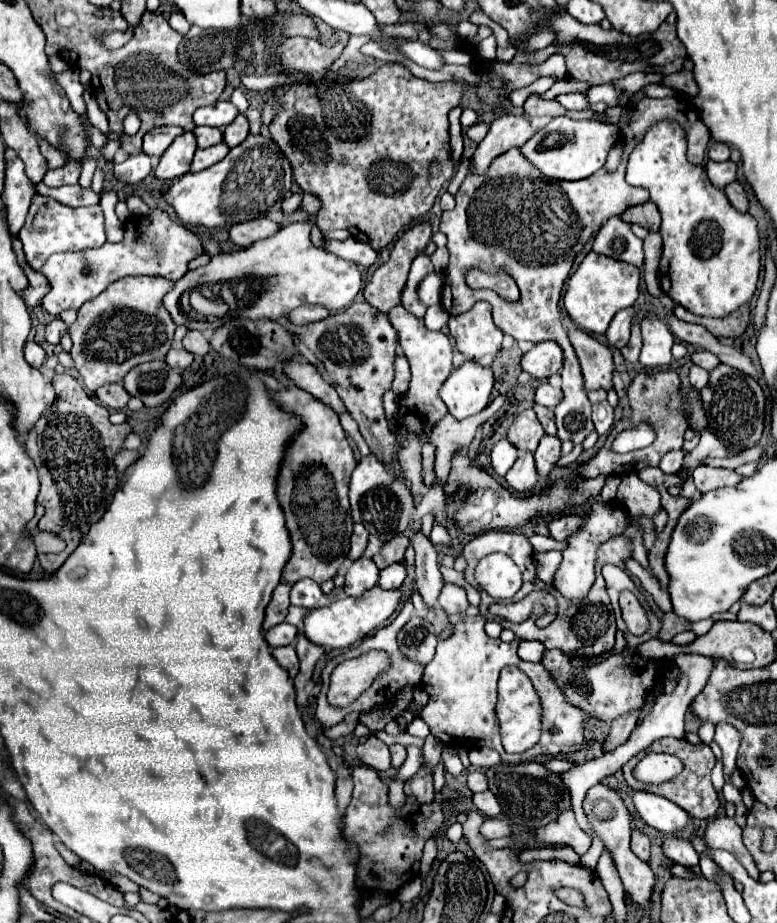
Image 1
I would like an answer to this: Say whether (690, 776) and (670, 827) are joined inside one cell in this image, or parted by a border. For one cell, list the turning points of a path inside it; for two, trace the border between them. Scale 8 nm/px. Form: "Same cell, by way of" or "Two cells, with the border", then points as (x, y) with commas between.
Two cells, with the border (634, 791), (644, 790), (664, 796), (677, 804), (677, 806), (680, 806), (690, 817)

